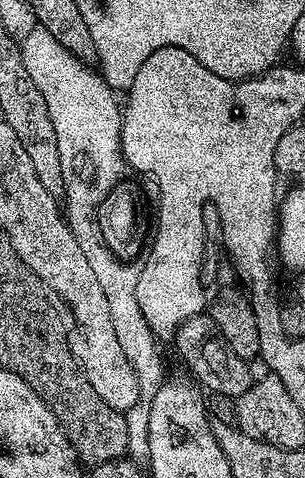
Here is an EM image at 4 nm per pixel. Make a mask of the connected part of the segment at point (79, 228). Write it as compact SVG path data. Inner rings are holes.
M35 26L21 42L21 57L33 85L37 85L37 89L41 89L41 97L45 97L49 121L53 121L53 133L57 133L57 157L61 157L65 192L65 218L71 226L73 237L77 237L77 245L81 245L81 253L85 253L85 261L89 261L101 290L105 292L105 301L109 301L109 321L113 321L113 333L117 333L121 350L125 357L129 357L133 373L137 373L139 400L125 413L129 429L127 449L130 458L143 461L149 456L151 402L165 382L163 359L159 356L161 343L149 329L141 313L141 305L136 304L139 267L122 263L113 257L99 228L101 201L105 201L105 197L125 175L121 149L121 103L115 100L118 99L116 92L111 90L102 75L69 53L69 49L65 49L65 45L61 45L53 33L41 26Z

